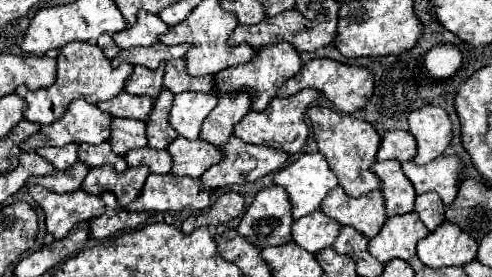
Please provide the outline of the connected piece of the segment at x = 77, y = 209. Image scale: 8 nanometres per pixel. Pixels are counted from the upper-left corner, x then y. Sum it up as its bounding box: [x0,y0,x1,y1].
[29,185,105,241]

